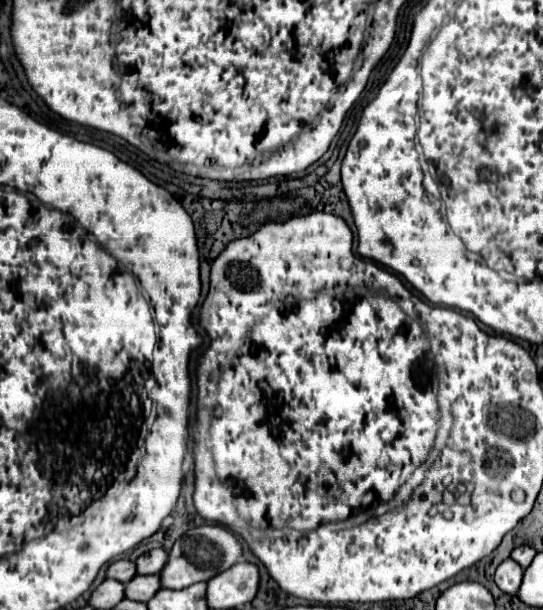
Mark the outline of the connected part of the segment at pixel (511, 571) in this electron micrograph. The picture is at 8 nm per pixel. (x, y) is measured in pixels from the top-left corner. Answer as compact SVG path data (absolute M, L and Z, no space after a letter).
M508 558L508 560L504 560L504 562L498 566L494 580L496 580L496 584L498 584L498 588L500 588L502 592L506 592L506 594L516 594L518 588L520 588L520 584L522 584L522 574L524 574L522 566L520 566L518 562L514 562L512 558Z

